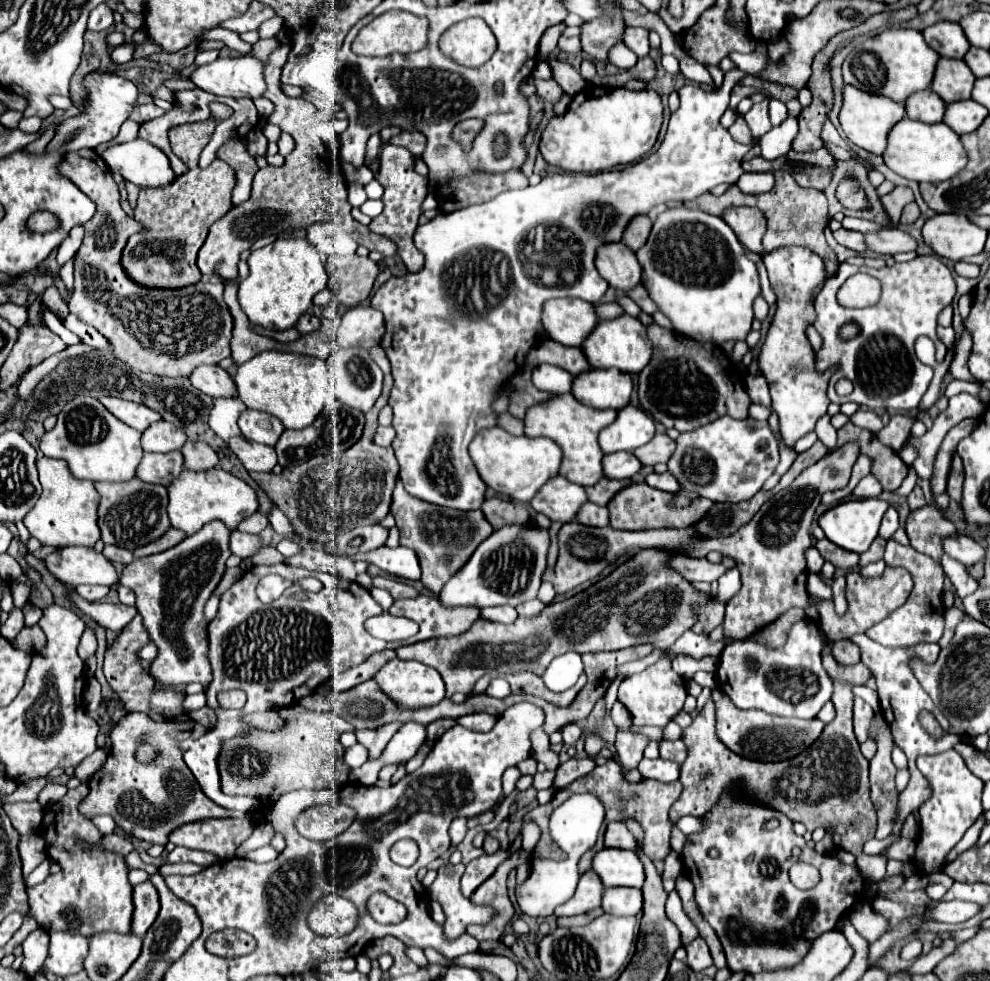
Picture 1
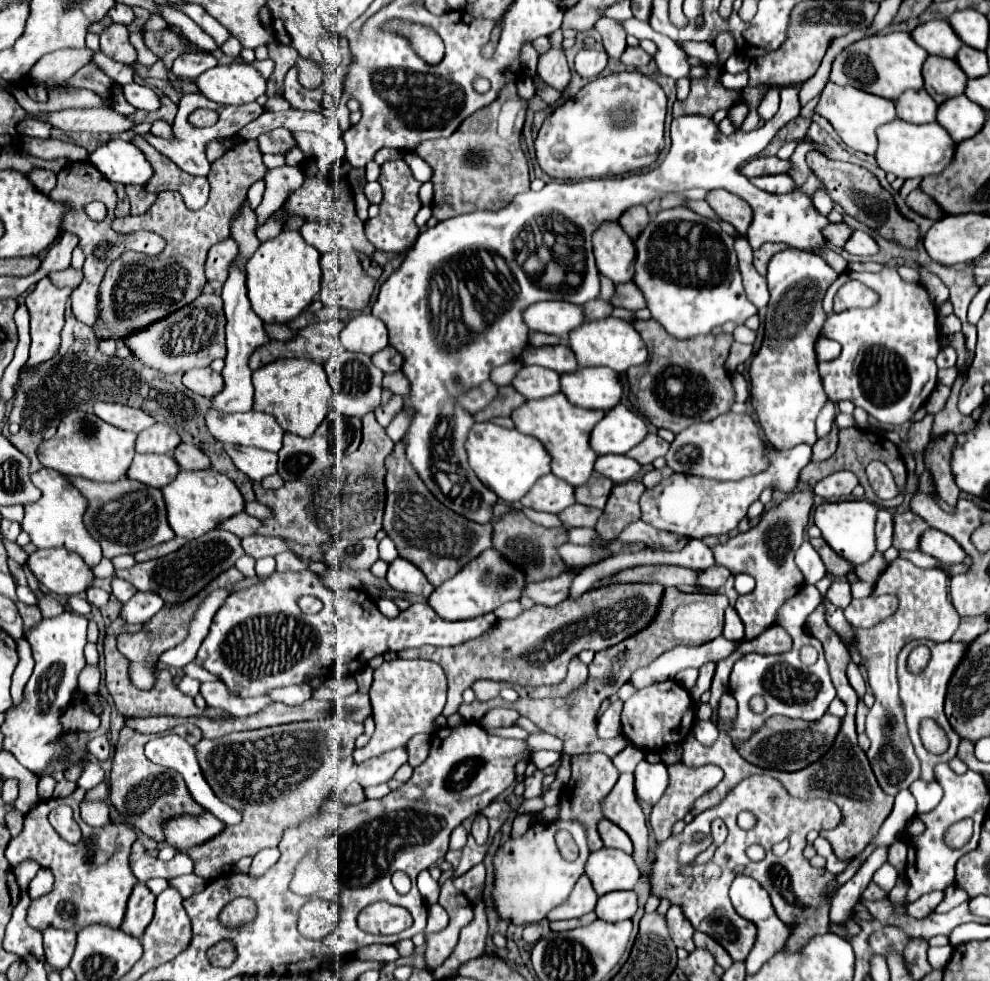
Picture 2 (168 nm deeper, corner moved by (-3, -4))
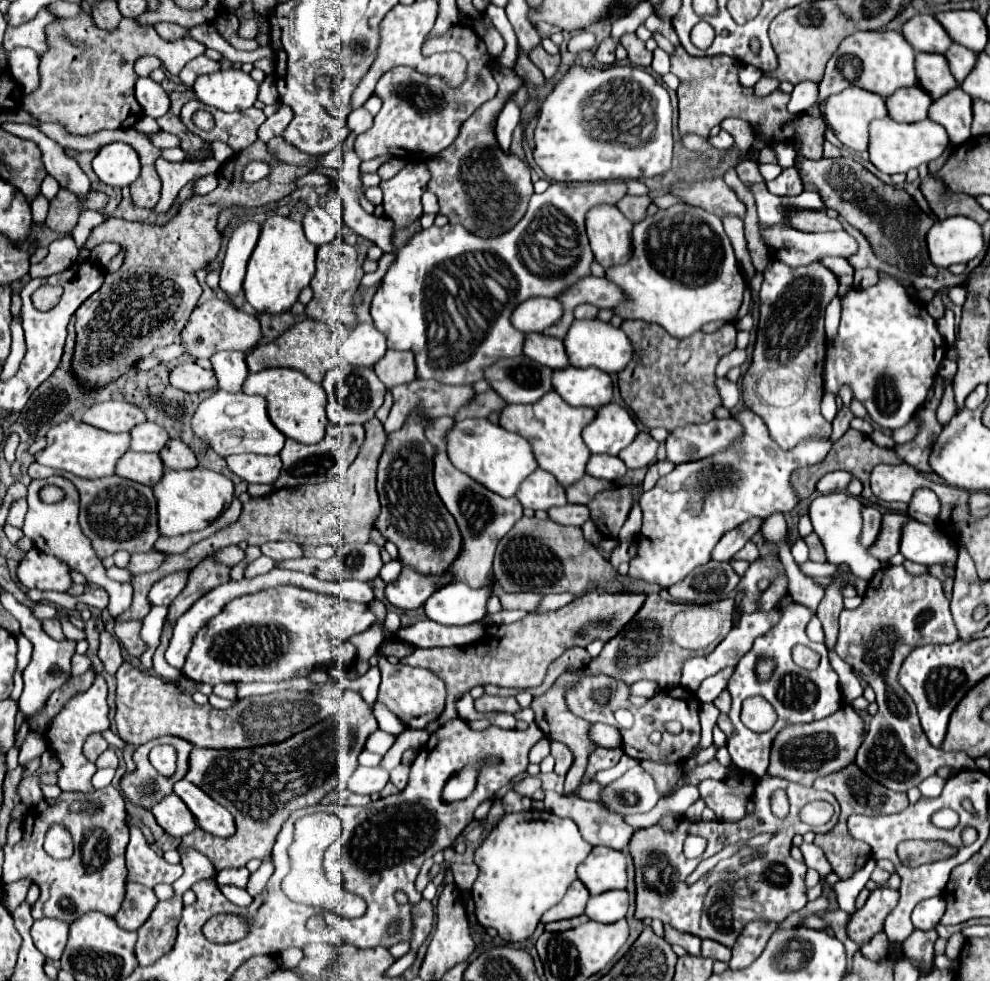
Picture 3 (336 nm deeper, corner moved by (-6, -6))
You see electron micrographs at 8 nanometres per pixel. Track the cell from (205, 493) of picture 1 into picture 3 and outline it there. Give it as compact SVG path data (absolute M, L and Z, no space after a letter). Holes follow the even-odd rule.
M195 467L187 471L165 471L161 481L153 485L157 499L157 527L159 535L175 537L209 527L233 499L233 483L221 473Z

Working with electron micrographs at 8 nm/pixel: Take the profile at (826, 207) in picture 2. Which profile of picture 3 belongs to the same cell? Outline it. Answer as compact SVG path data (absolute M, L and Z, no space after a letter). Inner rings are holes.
M857 31L849 35L827 63L825 77L819 83L817 103L827 99L831 93L839 93L851 85L879 93L881 97L889 97L899 87L917 85L915 49L897 31Z

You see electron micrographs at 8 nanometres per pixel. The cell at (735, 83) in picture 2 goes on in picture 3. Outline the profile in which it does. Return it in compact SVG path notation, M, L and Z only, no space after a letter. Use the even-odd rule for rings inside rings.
M743 65L743 69L739 71L739 79L741 79L741 83L743 83L745 87L753 87L753 85L759 81L761 75L763 75L763 73L761 73L757 67L753 67L753 65Z

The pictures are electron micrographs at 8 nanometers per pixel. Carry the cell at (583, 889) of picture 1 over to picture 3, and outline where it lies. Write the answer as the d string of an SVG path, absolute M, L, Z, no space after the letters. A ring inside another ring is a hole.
M577 879L575 883L571 883L571 887L567 889L567 895L549 911L543 913L541 923L549 923L549 921L561 921L561 919L571 919L583 913L583 907L589 901L589 891L587 887Z

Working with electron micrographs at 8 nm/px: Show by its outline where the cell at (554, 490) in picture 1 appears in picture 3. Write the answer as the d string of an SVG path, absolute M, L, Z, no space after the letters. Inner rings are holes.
M535 469L527 479L523 479L523 483L519 485L519 491L515 493L517 499L521 501L523 507L529 509L551 509L555 505L565 505L565 489L557 483L557 479L543 471L543 469Z

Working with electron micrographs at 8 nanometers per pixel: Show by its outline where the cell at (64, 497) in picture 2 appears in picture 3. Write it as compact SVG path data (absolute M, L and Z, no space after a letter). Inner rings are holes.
M47 477L47 479L35 479L29 483L29 493L27 493L27 501L29 501L29 511L25 515L25 523L23 523L23 533L25 537L33 539L35 547L39 551L45 551L49 555L55 555L57 559L61 559L63 563L67 563L71 569L79 571L85 575L85 579L89 583L95 583L99 587L103 587L109 593L109 605L107 611L111 615L111 619L117 619L123 611L129 609L131 605L131 597L133 597L133 587L131 583L117 583L105 577L105 567L101 563L101 559L95 557L95 551L91 549L91 541L81 533L81 527L77 523L77 515L79 515L79 493L75 491L75 485L65 479L65 477ZM47 485L57 485L59 489L63 489L65 497L57 503L45 503L39 499L39 491Z

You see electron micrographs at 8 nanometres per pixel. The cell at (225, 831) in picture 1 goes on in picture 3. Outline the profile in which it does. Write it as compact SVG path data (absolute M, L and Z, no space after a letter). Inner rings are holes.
M175 793L163 797L155 807L151 807L151 813L155 815L157 823L165 829L165 833L169 833L171 837L181 839L197 829L191 811Z

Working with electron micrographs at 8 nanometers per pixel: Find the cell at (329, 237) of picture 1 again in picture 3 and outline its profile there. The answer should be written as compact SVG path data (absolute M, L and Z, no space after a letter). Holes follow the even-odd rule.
M309 207L303 217L303 231L313 245L321 247L335 239L337 225L323 207Z

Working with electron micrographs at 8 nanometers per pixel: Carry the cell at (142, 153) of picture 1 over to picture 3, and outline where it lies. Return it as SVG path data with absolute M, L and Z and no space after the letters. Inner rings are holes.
M109 143L93 159L93 171L111 187L131 185L139 177L139 157L127 143Z

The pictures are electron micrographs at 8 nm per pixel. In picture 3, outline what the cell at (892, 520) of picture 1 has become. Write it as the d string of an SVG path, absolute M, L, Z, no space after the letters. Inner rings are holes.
M863 505L863 531L859 535L859 543L863 547L871 547L881 529L881 513L873 505Z

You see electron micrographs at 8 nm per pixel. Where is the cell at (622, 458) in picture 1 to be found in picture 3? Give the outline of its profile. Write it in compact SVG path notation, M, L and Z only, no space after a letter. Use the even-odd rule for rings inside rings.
M591 455L587 463L587 475L595 479L607 479L607 481L619 481L625 475L627 467L619 457L609 457L609 455Z

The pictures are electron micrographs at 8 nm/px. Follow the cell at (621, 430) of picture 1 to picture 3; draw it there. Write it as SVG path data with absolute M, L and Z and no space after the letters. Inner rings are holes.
M607 403L607 407L597 409L595 419L583 429L583 441L591 453L617 455L635 437L637 425L617 403Z

